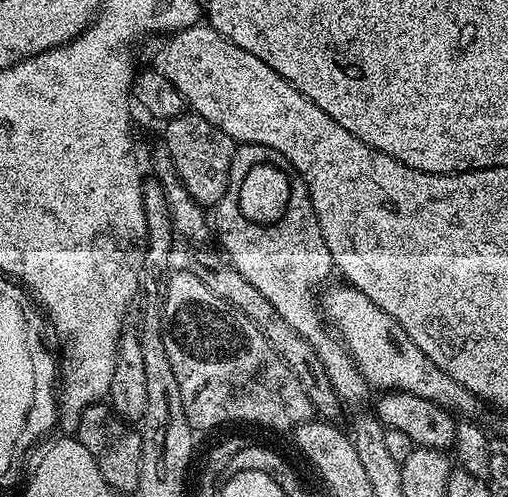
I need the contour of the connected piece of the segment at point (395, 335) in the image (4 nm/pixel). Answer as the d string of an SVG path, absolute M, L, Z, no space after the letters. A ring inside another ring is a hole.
M331 283L326 286L321 297L321 309L328 326L346 345L351 357L357 363L361 375L372 390L398 391L417 395L421 399L440 405L448 411L460 409L462 416L474 418L481 408L479 398L457 384L445 371L441 371L413 343L413 339L381 307L377 307L364 293L346 283ZM327 293L327 294L326 294Z

